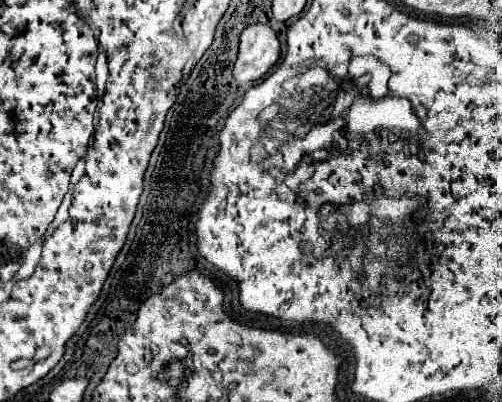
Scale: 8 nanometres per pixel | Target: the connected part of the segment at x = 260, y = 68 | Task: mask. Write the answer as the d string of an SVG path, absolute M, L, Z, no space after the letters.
M250 24L240 34L238 60L234 64L234 80L256 82L280 58L280 42L270 24Z

